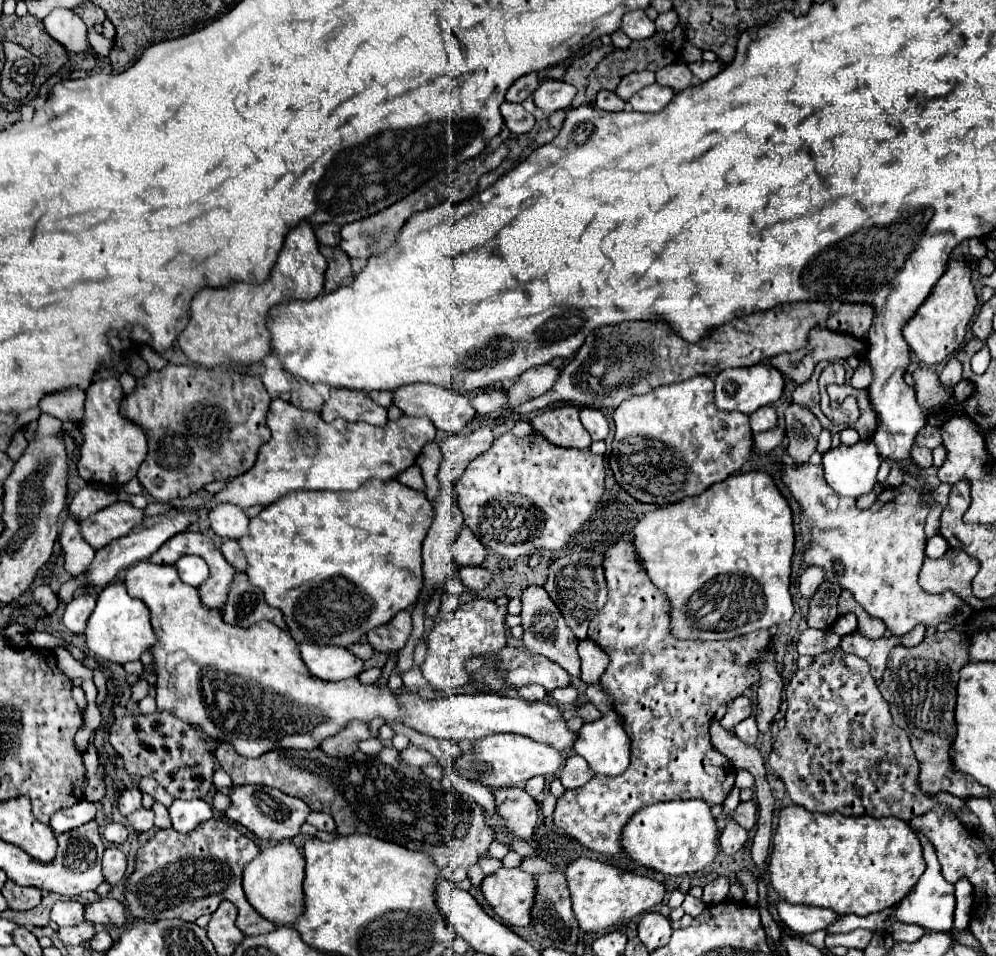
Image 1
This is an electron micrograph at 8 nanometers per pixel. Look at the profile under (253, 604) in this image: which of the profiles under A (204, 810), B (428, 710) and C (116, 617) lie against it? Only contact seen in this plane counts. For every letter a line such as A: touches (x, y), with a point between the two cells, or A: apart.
A: apart
B: touches (251, 625)
C: apart

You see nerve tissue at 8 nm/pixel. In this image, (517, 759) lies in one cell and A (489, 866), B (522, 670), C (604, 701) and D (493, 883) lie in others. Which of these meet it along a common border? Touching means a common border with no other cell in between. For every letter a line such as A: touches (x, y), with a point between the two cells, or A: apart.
A: apart
B: apart
C: apart
D: apart

